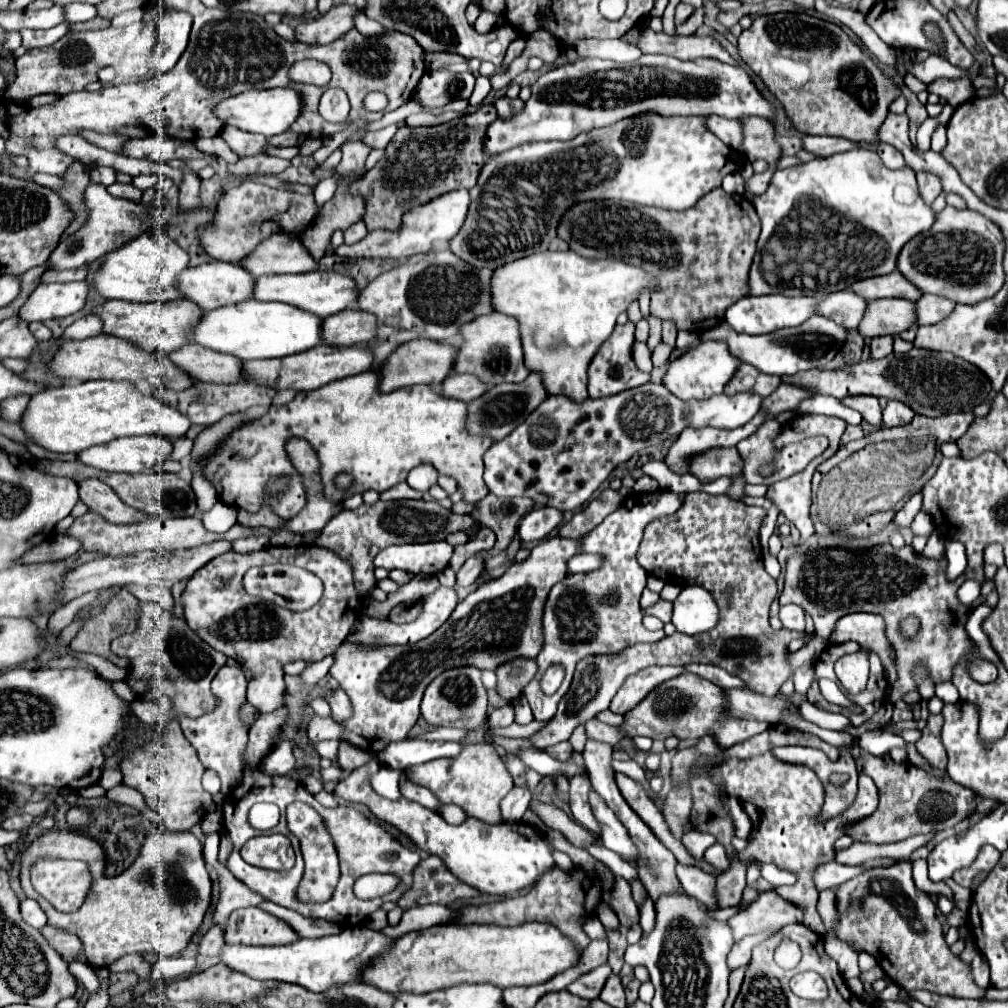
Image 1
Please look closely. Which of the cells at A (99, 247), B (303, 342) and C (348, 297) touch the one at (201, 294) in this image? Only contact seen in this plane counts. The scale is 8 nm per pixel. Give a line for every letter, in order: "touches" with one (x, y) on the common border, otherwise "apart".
A: apart
B: touches (228, 305)
C: touches (253, 287)

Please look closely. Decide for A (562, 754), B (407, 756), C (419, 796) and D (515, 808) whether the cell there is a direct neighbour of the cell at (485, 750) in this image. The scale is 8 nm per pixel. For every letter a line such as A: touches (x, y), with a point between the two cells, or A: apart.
A: apart
B: touches (435, 759)
C: touches (430, 791)
D: touches (501, 801)

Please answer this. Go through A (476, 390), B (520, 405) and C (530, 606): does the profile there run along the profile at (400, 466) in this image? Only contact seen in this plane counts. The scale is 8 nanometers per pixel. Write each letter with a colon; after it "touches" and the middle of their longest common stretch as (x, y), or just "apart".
A: touches (452, 397)
B: touches (476, 433)
C: apart

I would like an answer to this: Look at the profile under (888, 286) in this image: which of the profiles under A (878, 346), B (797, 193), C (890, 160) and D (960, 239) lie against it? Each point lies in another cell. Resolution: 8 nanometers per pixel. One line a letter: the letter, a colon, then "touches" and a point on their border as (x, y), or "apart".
A: apart
B: touches (871, 277)
C: apart
D: touches (910, 280)

